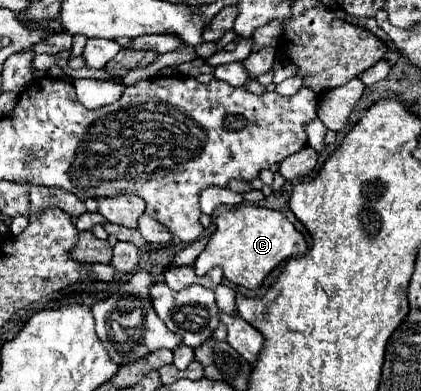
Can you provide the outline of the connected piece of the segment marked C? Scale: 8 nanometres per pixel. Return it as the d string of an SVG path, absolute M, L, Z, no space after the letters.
M241 204L233 210L219 206L217 220L215 220L215 232L211 240L207 242L205 250L199 254L195 262L195 272L199 276L207 274L211 268L219 266L223 270L223 276L235 284L249 290L255 290L263 284L265 276L283 260L291 256L299 256L307 252L307 242L301 232L295 230L295 226L281 214L269 208L259 208L253 204Z

